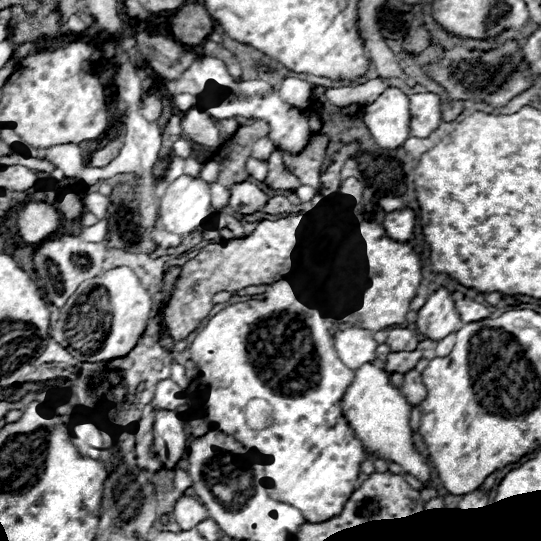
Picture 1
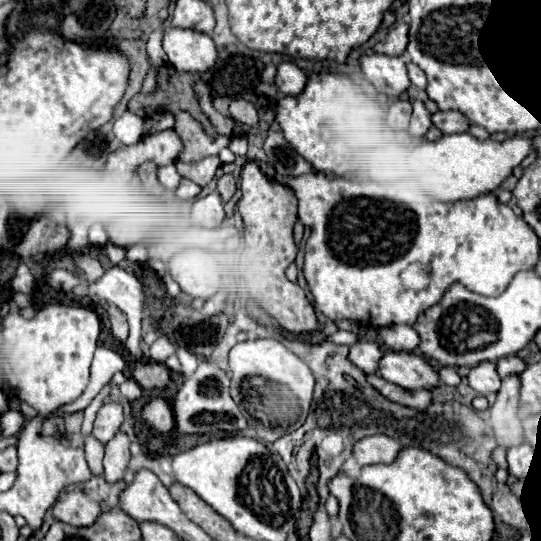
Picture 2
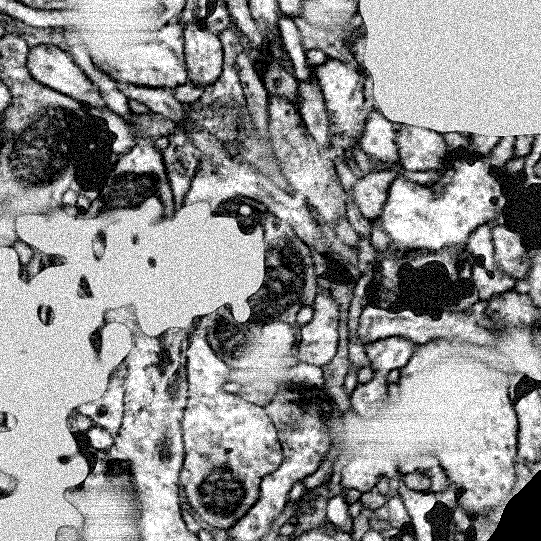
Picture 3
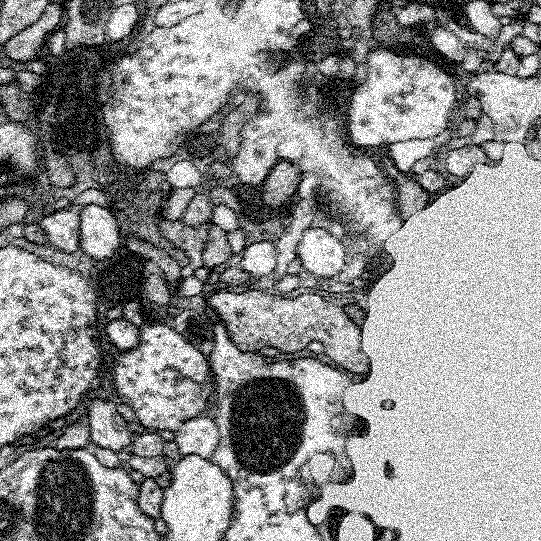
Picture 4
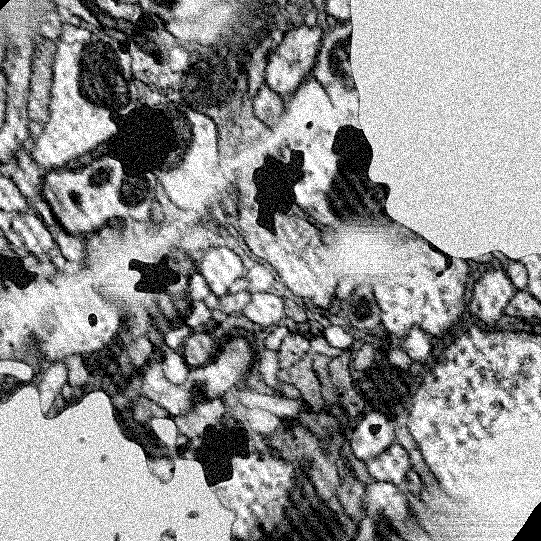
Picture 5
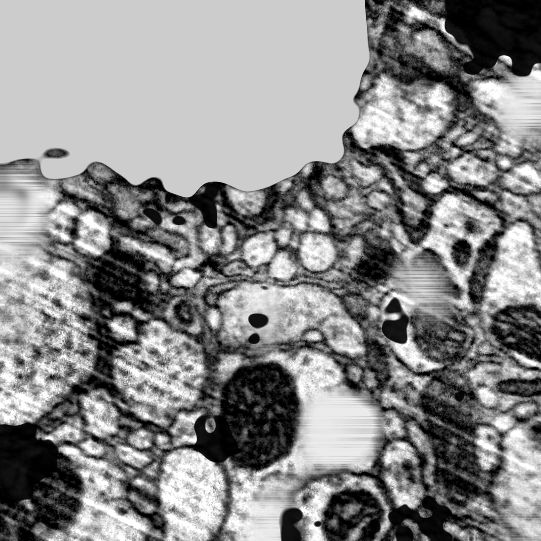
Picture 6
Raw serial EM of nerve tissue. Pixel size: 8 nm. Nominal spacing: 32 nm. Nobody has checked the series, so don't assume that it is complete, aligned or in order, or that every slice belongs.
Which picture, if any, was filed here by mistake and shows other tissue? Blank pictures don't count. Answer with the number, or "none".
3

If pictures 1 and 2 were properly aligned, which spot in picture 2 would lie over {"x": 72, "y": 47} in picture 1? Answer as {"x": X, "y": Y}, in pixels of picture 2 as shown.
{"x": 6, "y": 319}

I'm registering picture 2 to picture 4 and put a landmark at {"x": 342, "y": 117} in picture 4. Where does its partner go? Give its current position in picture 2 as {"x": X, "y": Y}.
{"x": 71, "y": 297}

